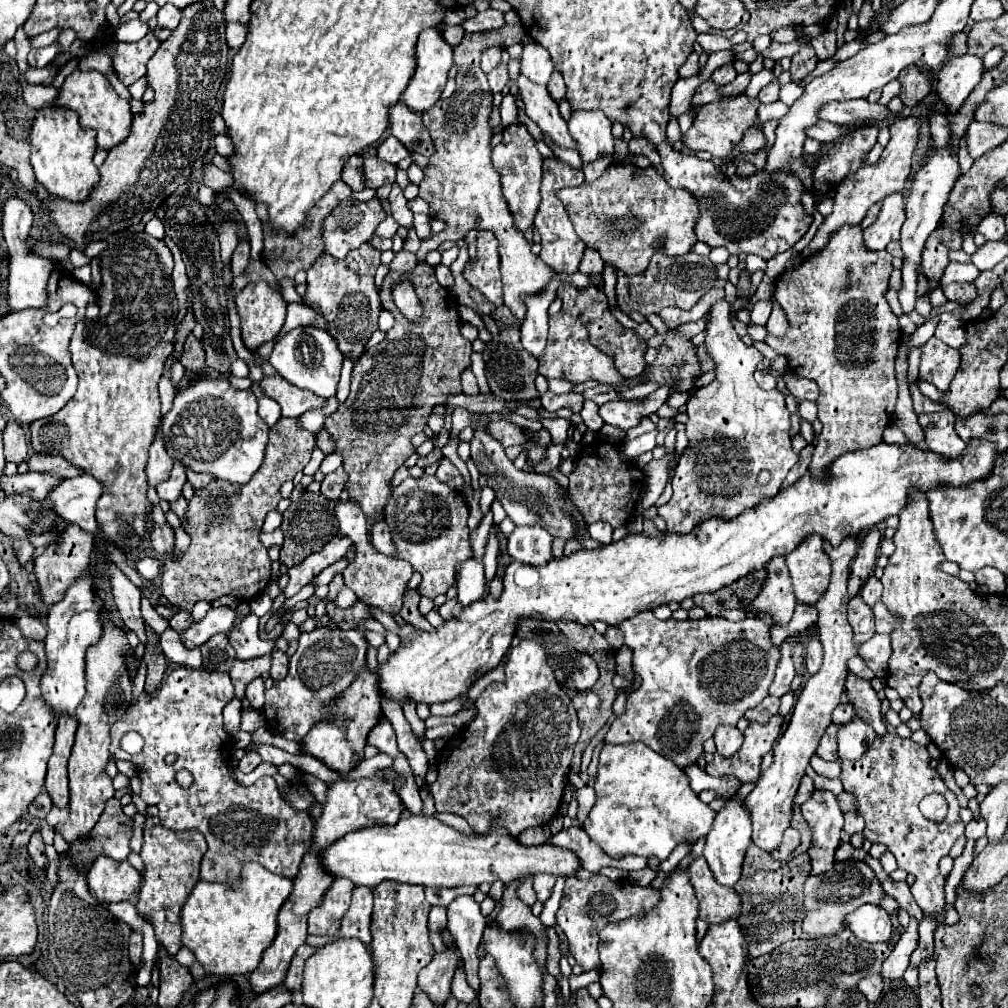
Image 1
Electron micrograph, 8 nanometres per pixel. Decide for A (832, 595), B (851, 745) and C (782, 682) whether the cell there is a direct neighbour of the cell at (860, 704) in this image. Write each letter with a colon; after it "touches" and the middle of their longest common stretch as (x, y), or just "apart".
A: touches (845, 680)
B: touches (868, 724)
C: apart

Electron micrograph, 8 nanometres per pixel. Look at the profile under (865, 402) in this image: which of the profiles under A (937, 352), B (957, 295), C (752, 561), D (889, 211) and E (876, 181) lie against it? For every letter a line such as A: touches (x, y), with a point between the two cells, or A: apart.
A: apart
B: apart
C: touches (839, 456)
D: touches (869, 248)
E: touches (828, 239)

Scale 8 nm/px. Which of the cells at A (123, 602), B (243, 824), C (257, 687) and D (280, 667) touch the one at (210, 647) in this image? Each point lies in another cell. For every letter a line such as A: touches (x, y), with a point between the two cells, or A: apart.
A: apart
B: touches (214, 670)
C: apart
D: apart

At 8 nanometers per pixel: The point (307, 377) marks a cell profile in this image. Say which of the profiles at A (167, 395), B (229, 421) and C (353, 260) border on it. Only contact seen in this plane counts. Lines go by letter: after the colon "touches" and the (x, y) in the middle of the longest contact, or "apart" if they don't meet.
A: apart
B: apart
C: touches (336, 343)

